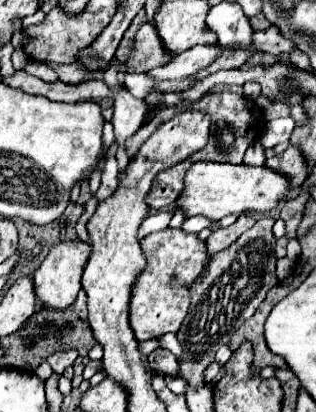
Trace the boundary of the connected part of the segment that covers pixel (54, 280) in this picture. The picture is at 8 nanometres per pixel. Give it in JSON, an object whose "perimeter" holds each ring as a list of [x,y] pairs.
{"perimeter":[[[82,240],[60,242],[48,252],[48,256],[40,264],[40,268],[34,272],[34,292],[44,302],[44,306],[66,308],[76,300],[76,294],[82,288],[82,284],[80,284],[82,270],[86,266],[86,262],[90,260],[90,256],[92,256],[92,244],[82,242]]]}

